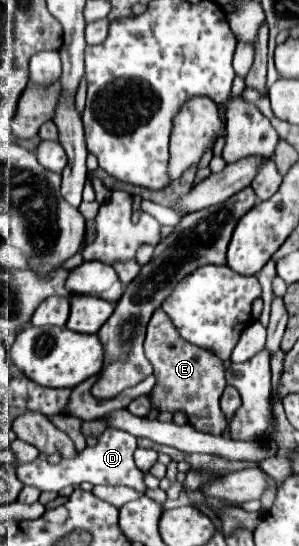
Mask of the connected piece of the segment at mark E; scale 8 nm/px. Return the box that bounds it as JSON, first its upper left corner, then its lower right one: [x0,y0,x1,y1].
[145,308,227,434]

